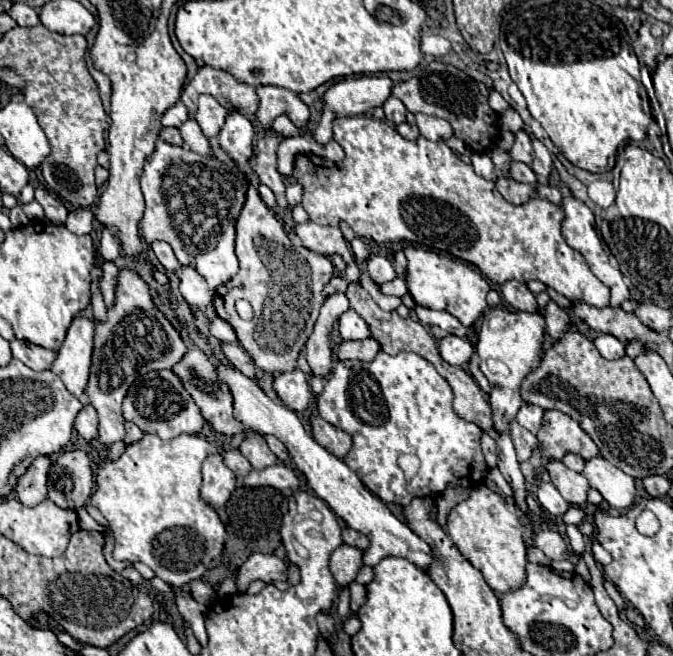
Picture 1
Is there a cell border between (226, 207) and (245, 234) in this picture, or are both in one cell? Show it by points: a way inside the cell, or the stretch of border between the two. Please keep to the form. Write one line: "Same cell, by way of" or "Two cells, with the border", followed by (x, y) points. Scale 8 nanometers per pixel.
Two cells, with the border (214, 291), (228, 283), (228, 281), (231, 281), (239, 271), (239, 261), (235, 252), (236, 223), (245, 205), (246, 193), (249, 186), (251, 186)

